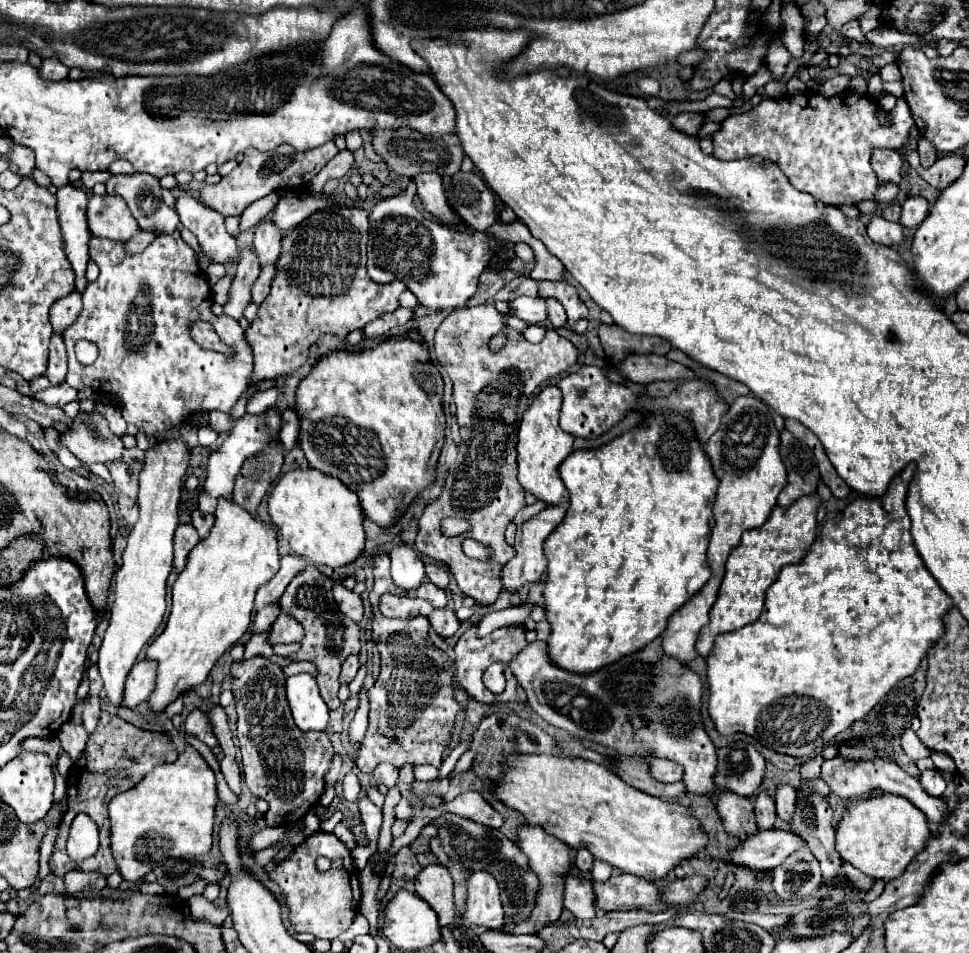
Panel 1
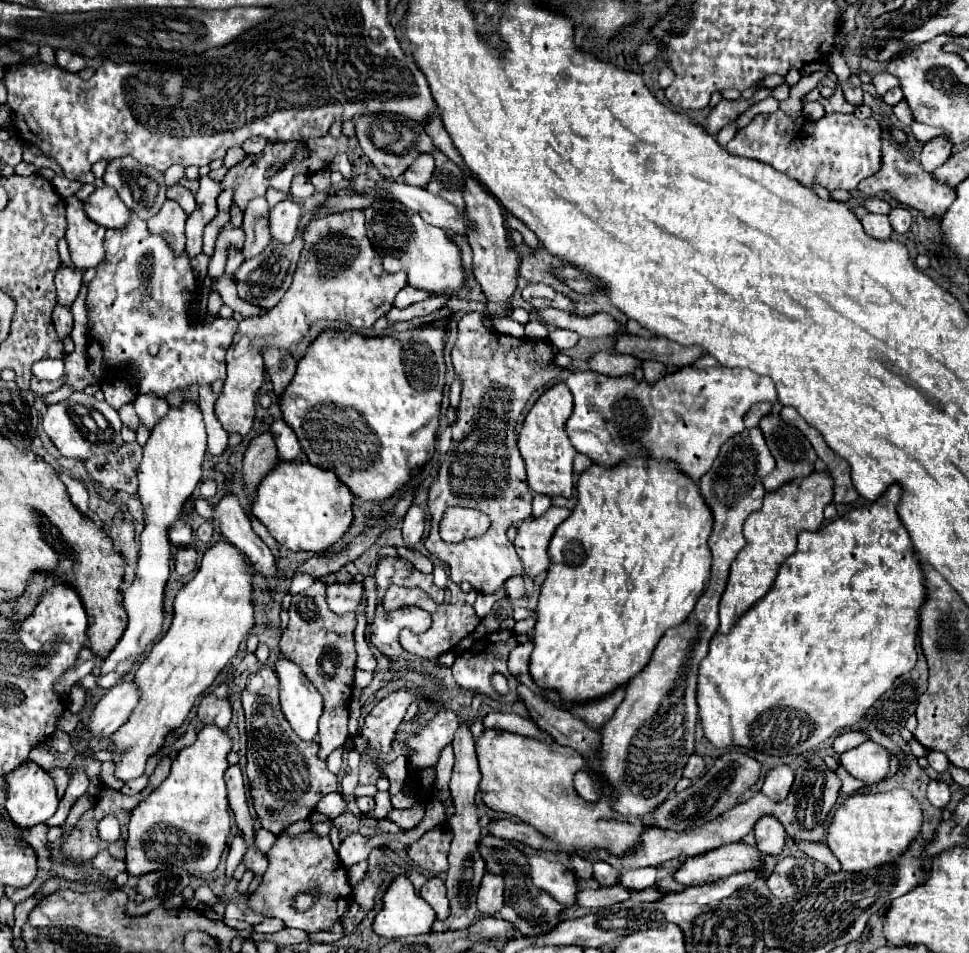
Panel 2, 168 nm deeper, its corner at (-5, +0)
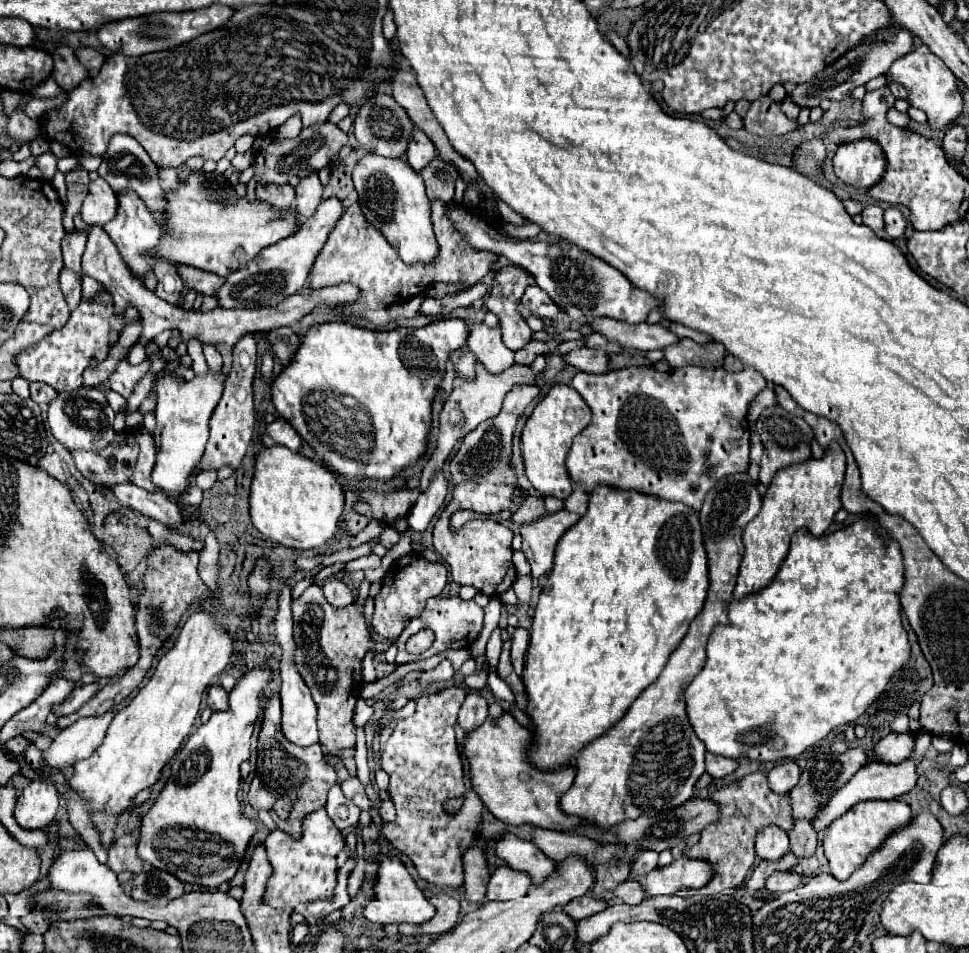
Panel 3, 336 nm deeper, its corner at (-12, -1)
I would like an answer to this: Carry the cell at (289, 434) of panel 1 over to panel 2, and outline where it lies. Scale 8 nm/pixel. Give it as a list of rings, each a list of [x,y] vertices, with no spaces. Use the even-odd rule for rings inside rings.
[[[276,420],[270,426],[270,432],[274,436],[274,444],[278,450],[280,460],[294,460],[300,454],[300,444],[292,428],[284,420]]]

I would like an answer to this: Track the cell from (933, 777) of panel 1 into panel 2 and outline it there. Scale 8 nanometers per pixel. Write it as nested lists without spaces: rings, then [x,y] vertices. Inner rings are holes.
[[[930,780],[928,784],[928,800],[936,808],[944,808],[950,802],[950,788],[942,780]]]

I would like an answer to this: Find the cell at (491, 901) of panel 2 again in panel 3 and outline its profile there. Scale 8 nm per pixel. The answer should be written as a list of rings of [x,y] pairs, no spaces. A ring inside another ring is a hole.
[[[507,865],[497,867],[487,885],[487,901],[511,901],[523,897],[531,887],[531,879],[525,873],[519,873]]]

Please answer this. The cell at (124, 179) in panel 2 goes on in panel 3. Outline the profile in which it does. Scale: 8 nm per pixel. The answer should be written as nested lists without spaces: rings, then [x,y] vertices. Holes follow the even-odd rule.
[[[117,133],[111,137],[109,141],[109,149],[103,155],[103,163],[97,171],[115,191],[135,191],[141,201],[147,205],[147,209],[155,215],[155,217],[163,217],[163,209],[167,207],[167,199],[163,197],[163,189],[159,185],[159,167],[151,161],[151,157],[147,155],[147,151],[129,135]]]

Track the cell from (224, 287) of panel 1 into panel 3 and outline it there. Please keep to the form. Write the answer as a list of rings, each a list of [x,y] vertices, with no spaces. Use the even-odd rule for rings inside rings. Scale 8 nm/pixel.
[[[191,173],[183,187],[165,197],[169,205],[165,209],[165,221],[161,221],[165,225],[163,241],[153,253],[221,277],[227,277],[239,265],[247,265],[263,247],[289,237],[297,229],[297,219],[291,211],[273,211],[265,201],[249,203],[235,195],[235,189],[223,175],[215,173]]]

